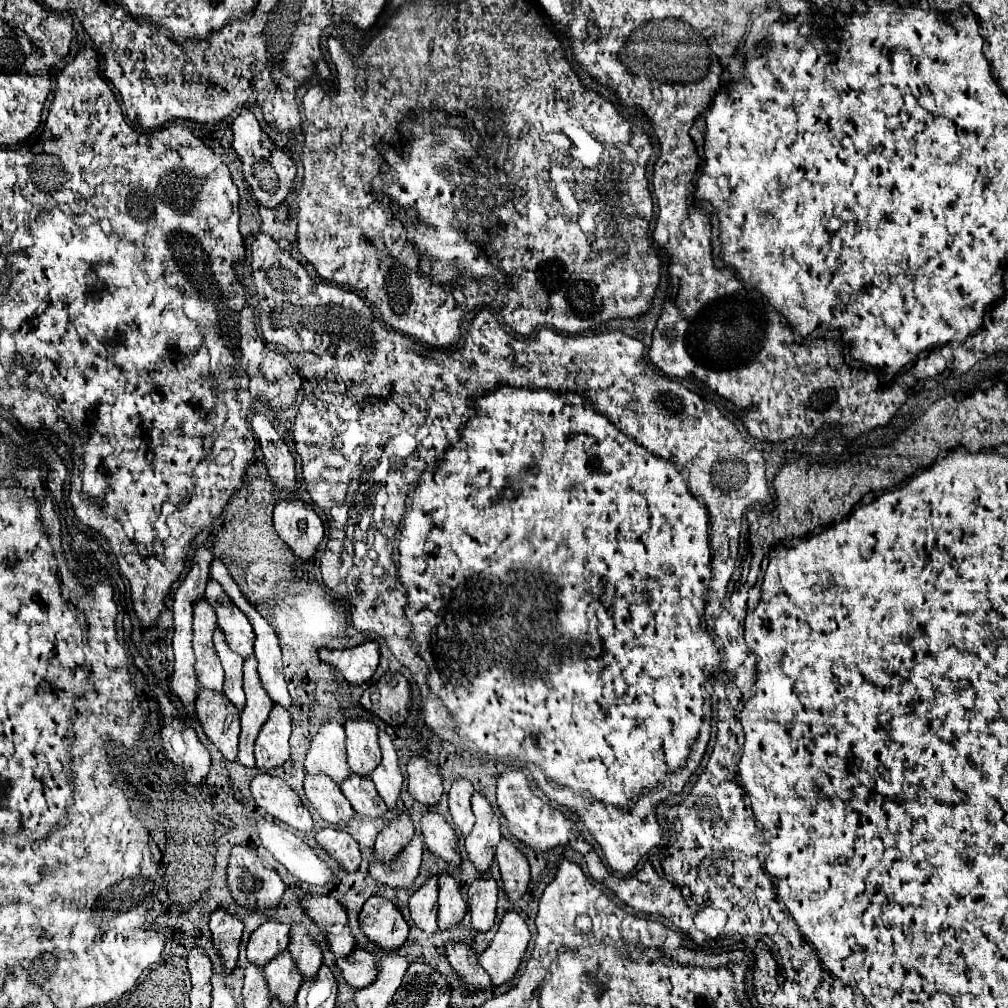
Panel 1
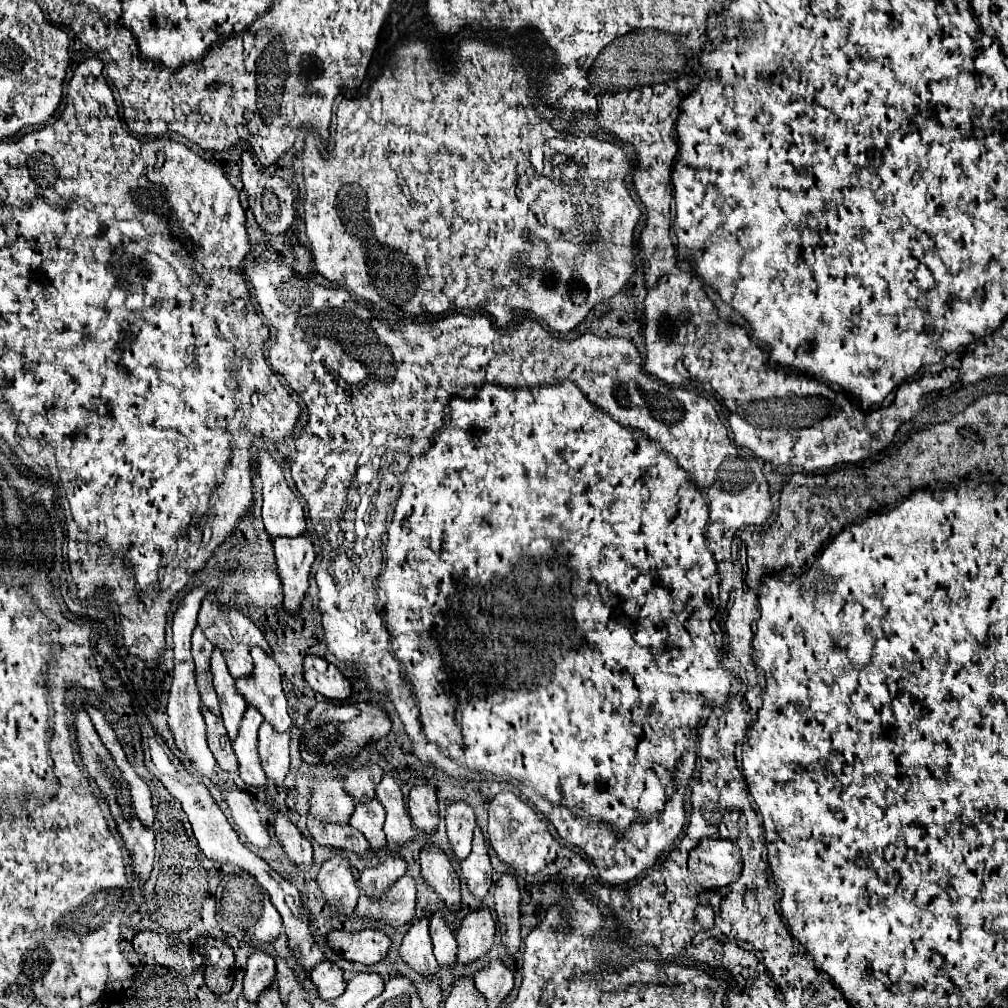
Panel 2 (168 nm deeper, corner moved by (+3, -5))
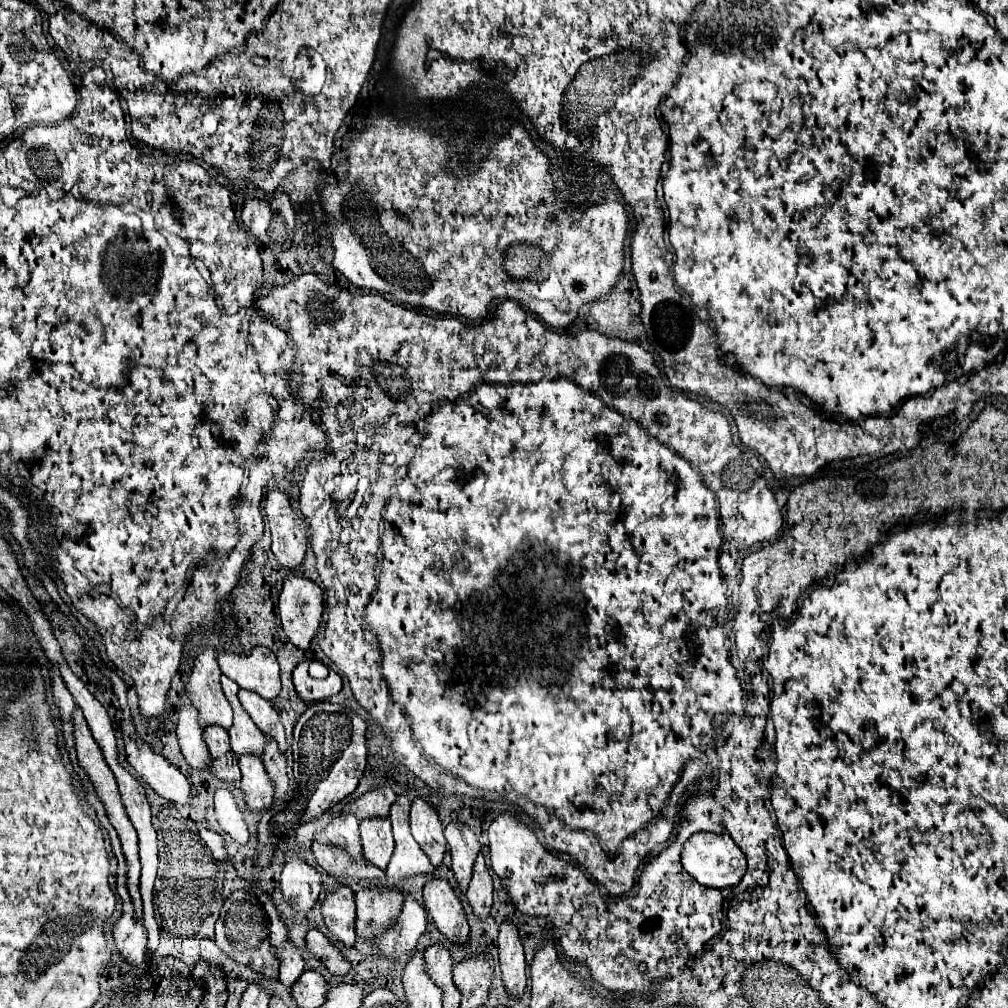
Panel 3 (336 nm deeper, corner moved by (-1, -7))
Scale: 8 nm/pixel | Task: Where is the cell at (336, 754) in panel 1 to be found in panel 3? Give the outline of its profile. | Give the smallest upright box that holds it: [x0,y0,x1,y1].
[320,813,362,859]

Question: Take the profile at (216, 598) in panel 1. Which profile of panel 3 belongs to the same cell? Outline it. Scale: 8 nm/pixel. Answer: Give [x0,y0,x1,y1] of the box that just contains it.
[216,647,280,699]

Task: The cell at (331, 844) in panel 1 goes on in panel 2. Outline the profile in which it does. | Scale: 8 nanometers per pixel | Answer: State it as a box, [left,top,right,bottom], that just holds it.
[318,853,360,915]

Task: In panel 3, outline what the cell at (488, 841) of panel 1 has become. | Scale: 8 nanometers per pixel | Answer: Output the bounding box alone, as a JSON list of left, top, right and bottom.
[466,855,492,919]

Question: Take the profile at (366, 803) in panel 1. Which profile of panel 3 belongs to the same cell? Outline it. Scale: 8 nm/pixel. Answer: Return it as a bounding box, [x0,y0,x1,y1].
[360,819,394,869]

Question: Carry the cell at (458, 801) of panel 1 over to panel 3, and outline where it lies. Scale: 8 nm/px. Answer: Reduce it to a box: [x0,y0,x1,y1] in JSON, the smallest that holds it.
[444,823,480,893]

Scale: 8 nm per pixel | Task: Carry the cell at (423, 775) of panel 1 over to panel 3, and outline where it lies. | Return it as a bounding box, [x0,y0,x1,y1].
[410,799,446,867]

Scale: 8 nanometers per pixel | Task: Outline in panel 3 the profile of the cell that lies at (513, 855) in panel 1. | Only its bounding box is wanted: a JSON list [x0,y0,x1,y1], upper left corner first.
[498,921,526,999]

